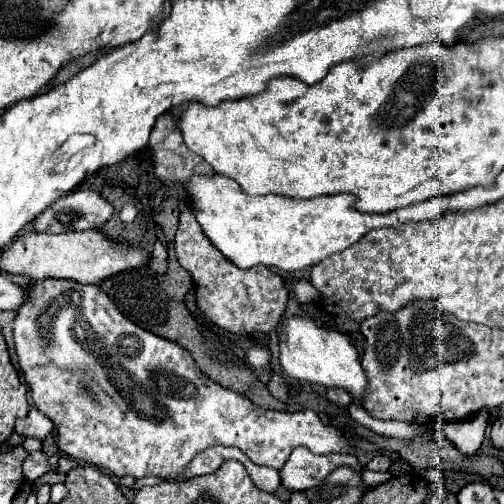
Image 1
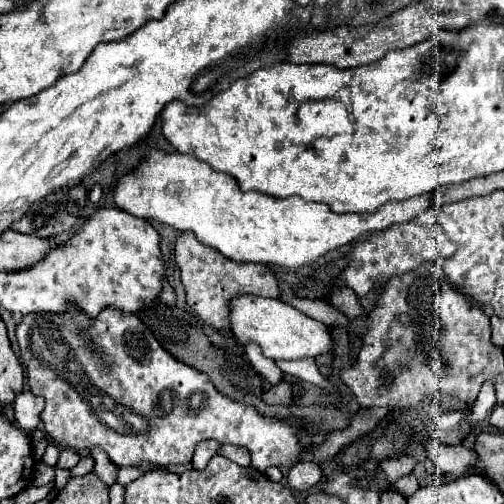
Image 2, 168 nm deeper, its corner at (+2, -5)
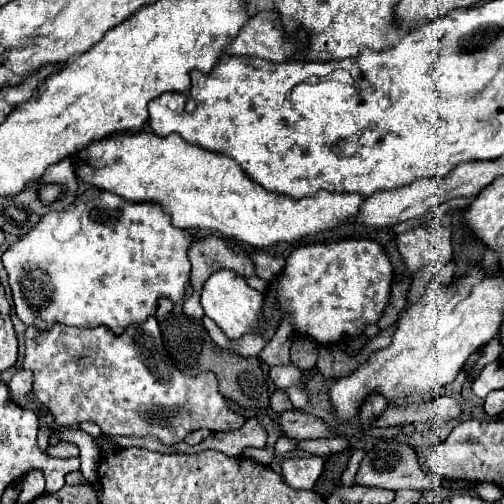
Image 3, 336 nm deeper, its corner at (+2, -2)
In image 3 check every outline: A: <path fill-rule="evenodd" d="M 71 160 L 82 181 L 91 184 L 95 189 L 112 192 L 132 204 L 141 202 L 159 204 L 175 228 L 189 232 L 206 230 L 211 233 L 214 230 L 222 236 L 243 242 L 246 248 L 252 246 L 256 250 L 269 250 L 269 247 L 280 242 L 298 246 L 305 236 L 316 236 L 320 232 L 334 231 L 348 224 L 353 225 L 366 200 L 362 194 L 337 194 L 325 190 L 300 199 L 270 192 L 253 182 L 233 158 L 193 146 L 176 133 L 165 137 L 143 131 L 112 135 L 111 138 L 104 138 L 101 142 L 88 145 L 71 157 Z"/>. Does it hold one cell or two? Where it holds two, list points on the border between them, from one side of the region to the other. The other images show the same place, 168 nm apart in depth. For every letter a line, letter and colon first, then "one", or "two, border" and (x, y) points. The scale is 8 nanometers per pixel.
A: one

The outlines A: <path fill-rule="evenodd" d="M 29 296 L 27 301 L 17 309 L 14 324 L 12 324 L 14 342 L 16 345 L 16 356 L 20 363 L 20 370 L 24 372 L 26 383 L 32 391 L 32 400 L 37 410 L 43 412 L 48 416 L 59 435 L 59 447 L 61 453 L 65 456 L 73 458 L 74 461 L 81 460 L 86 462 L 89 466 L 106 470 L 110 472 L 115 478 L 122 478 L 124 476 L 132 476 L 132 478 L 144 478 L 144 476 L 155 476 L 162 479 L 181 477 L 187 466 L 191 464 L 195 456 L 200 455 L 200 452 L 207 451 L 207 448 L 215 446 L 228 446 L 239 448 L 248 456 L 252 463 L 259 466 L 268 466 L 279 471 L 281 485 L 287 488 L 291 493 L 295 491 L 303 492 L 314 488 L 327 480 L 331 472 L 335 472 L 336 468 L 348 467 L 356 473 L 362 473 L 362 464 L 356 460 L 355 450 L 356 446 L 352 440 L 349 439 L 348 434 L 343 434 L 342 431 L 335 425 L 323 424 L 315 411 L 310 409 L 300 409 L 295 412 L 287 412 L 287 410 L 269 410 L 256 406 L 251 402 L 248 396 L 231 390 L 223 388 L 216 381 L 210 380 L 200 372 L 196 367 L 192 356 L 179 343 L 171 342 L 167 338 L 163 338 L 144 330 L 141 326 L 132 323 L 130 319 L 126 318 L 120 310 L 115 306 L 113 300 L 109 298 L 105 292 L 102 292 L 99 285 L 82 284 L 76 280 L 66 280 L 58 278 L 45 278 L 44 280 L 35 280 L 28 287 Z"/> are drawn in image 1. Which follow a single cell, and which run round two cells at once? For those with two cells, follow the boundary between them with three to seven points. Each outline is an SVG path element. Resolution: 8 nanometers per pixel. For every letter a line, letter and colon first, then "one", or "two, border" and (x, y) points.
A: two, border (353, 455), (343, 453), (321, 454), (300, 445), (289, 454), (280, 470)

